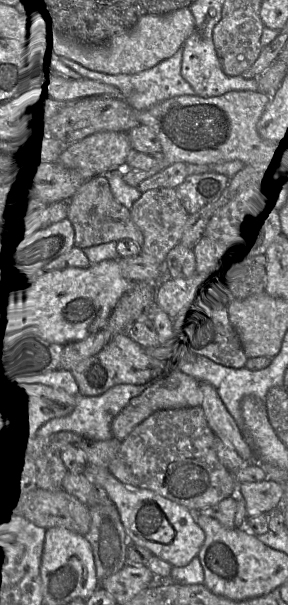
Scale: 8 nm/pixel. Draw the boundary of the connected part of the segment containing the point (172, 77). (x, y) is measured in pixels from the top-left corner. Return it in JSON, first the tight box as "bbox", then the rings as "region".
{"bbox":[61,46,196,112],"region":[[[181,46],[181,48],[168,59],[148,70],[135,74],[109,75],[88,70],[79,64],[69,64],[66,62],[61,62],[61,64],[83,78],[117,87],[124,95],[124,100],[133,107],[136,112],[140,112],[150,109],[154,105],[173,97],[196,95],[191,85],[181,76],[182,56],[183,50]]]}

